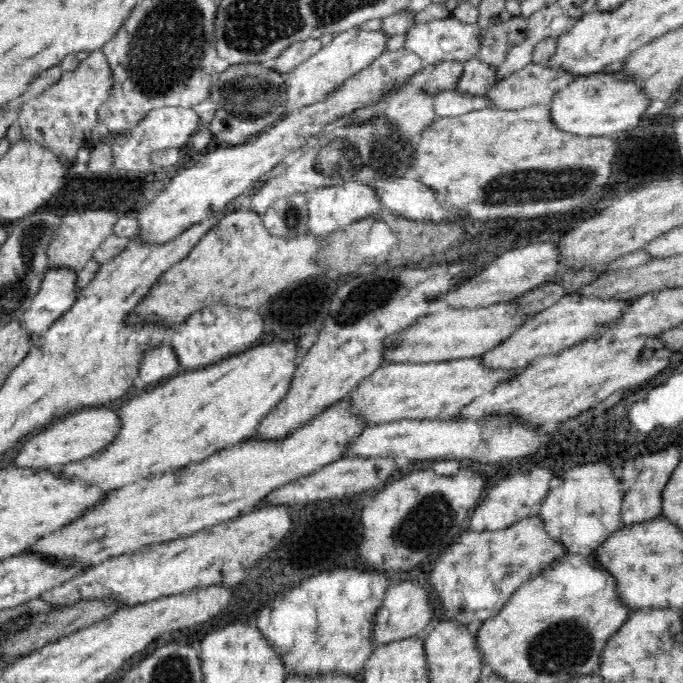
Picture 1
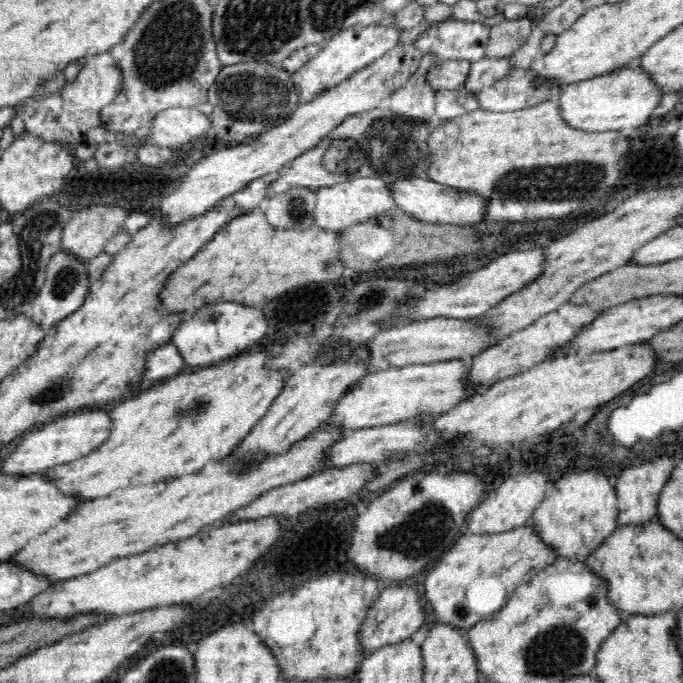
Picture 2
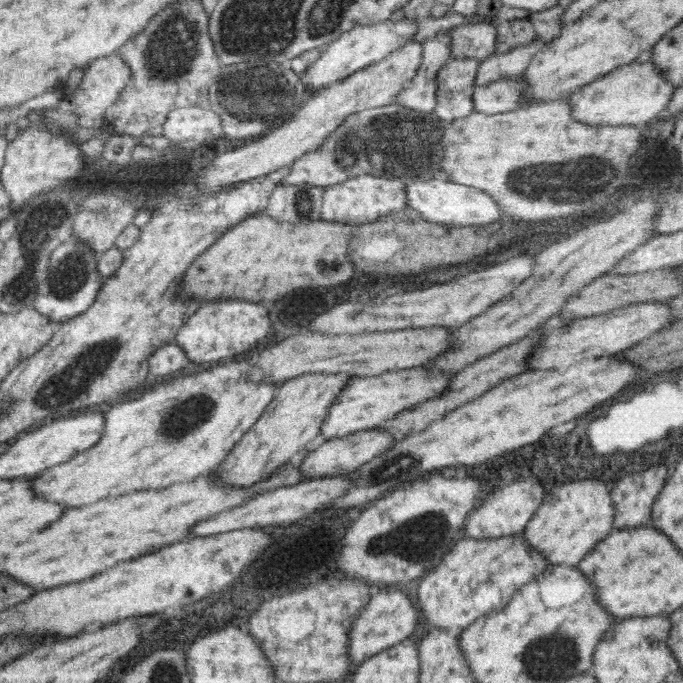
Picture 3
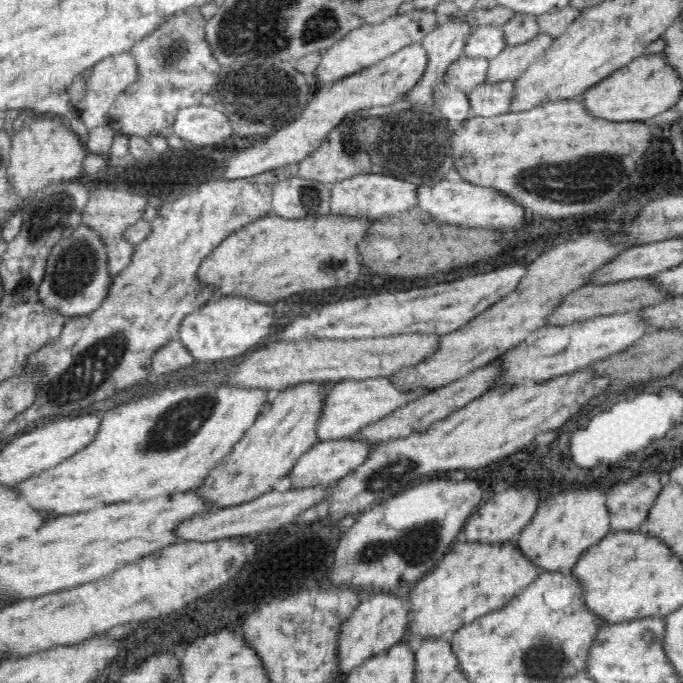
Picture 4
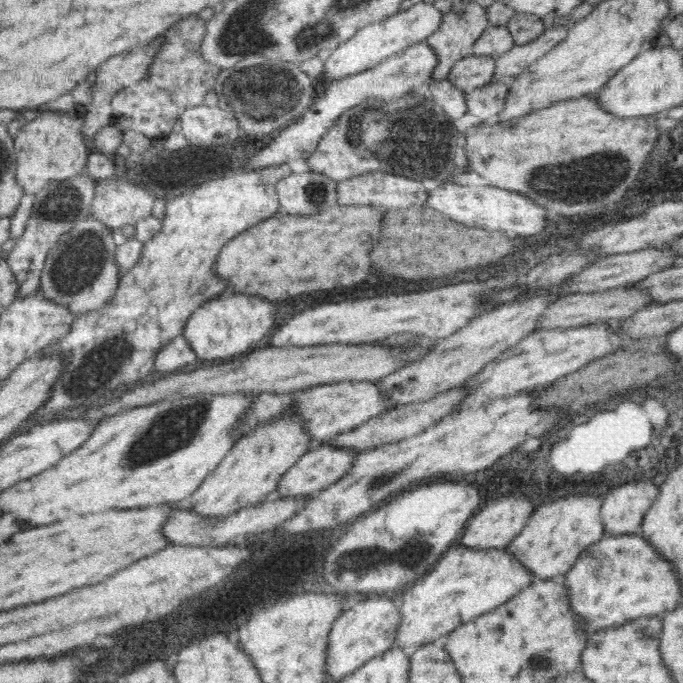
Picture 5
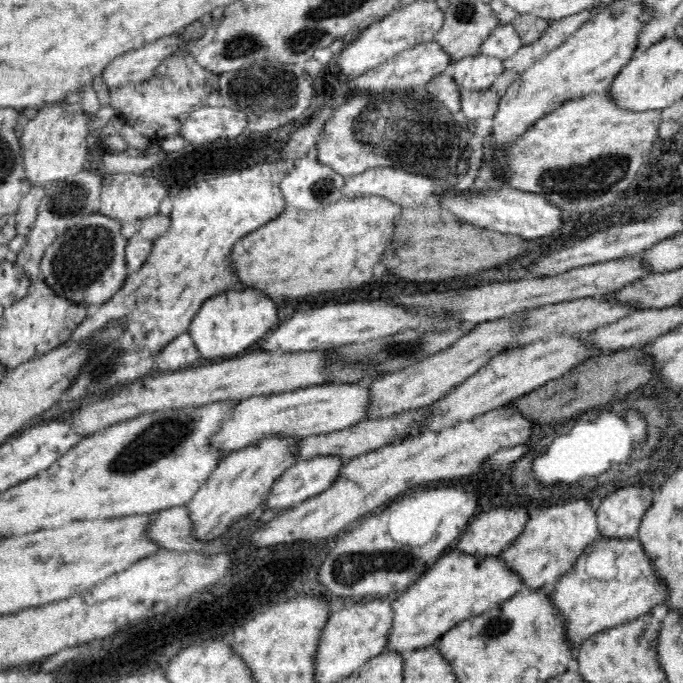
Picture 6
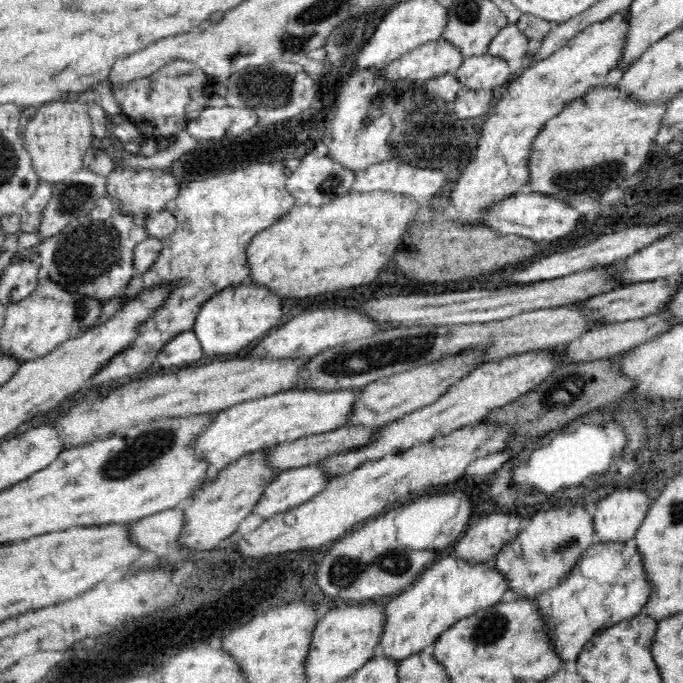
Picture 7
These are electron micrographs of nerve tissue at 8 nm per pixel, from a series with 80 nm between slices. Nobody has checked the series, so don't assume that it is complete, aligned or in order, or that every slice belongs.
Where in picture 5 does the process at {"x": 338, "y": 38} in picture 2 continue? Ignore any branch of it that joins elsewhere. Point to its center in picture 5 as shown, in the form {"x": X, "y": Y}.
{"x": 373, "y": 43}

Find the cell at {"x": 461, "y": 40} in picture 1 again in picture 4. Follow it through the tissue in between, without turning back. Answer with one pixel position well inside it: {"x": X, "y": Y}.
{"x": 487, "y": 42}

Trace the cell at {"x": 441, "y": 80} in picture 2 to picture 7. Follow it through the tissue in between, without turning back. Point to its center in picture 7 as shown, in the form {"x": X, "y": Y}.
{"x": 482, "y": 73}

